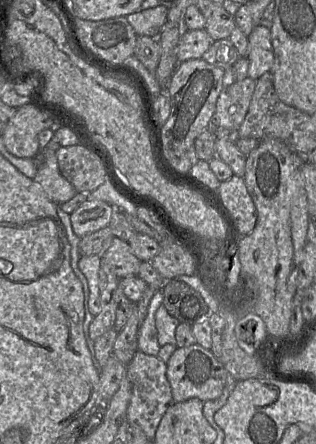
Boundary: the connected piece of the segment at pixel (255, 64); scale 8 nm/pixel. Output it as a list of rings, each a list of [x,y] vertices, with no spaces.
[[[261,24],[254,26],[247,37],[248,77],[257,80],[263,74],[270,72],[274,63],[270,29]]]

